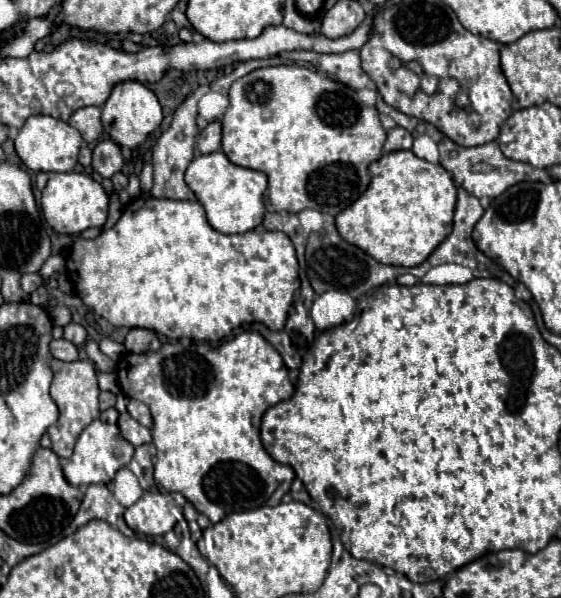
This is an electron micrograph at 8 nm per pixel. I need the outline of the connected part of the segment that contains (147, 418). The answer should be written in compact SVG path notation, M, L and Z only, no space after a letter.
M129 400L127 412L129 412L135 420L139 420L139 424L151 428L151 412L149 412L149 406L147 406L147 404L143 404L143 402L139 402L139 400Z

